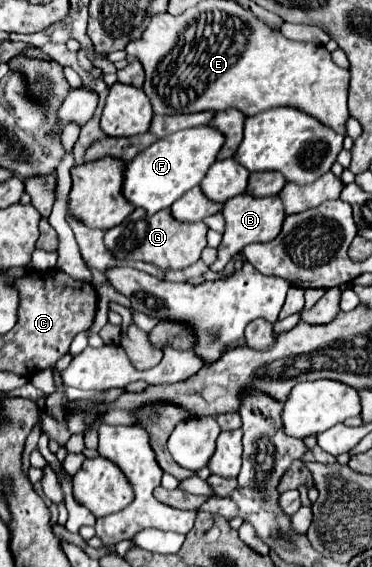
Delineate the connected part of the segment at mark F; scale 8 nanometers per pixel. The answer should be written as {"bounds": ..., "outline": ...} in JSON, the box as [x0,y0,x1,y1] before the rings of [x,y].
{"bounds":[122,125,224,215],"outline":[[[208,125],[182,129],[166,139],[158,139],[126,165],[122,185],[124,199],[134,207],[142,207],[148,215],[154,215],[160,209],[168,209],[186,191],[200,185],[208,167],[216,161],[222,143],[224,135]]]}

